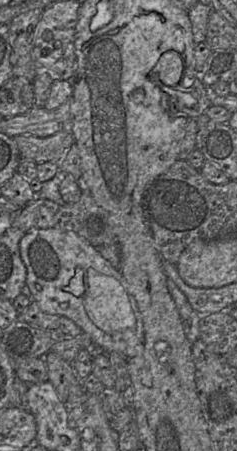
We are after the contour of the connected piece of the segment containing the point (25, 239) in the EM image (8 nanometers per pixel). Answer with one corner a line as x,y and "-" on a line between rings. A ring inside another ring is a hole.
57,228
30,229
20,240
19,252
26,267
25,284
31,292
33,301
42,311
71,319
91,337
93,342
100,345
104,352
117,352
130,358
142,351
144,329
137,302
133,296
128,294
120,271
105,260
86,239
74,232
-
77,267
84,270
85,292
80,297
64,290

